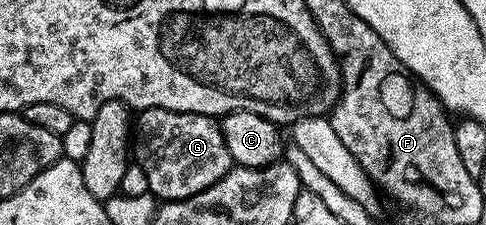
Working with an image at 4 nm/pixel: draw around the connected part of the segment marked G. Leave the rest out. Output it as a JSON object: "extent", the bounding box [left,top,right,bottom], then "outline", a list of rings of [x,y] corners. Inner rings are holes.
{"extent":[133,108,233,202],"outline":[[[165,108],[142,111],[134,119],[133,162],[141,168],[141,172],[145,172],[145,180],[149,180],[150,193],[156,199],[168,202],[180,202],[182,198],[205,192],[205,188],[217,184],[217,180],[221,180],[233,168],[229,148],[225,144],[223,127],[212,115],[173,112]]]}

